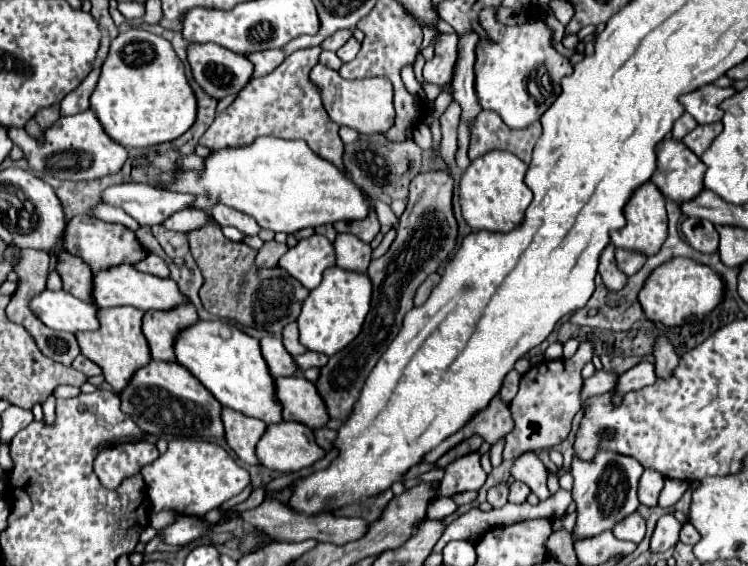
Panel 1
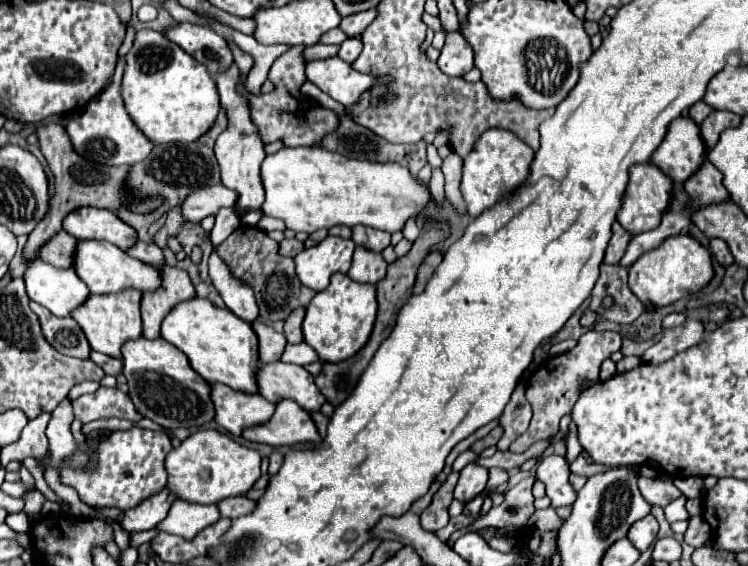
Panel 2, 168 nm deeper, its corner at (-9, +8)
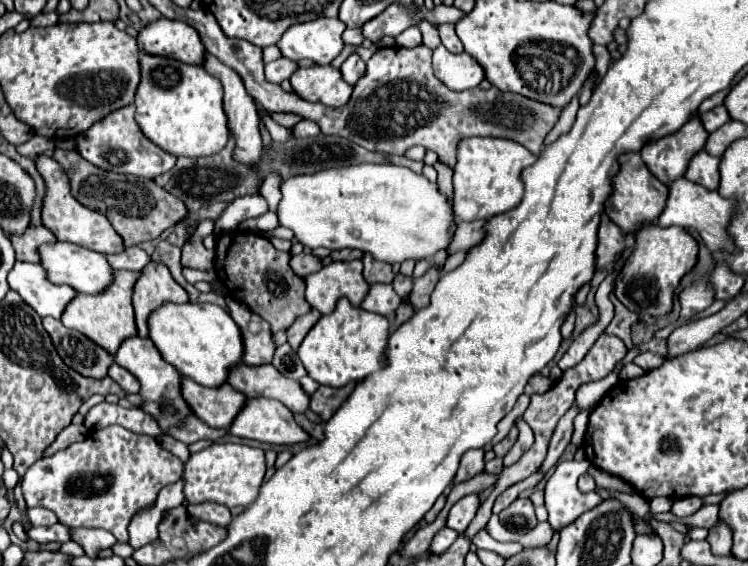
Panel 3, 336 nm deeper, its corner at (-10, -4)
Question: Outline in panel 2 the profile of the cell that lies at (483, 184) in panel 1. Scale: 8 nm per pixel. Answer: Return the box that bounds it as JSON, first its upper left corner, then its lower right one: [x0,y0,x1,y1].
[460,128,534,218]

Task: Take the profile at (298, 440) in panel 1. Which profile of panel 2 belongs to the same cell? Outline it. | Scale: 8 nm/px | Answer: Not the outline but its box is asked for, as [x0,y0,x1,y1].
[242,400,320,446]

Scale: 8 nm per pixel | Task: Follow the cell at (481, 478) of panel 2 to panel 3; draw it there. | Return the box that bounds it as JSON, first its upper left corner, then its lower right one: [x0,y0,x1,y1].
[447,494,479,532]

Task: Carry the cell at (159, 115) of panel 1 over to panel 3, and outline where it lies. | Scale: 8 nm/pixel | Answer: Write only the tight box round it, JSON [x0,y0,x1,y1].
[135,54,229,158]

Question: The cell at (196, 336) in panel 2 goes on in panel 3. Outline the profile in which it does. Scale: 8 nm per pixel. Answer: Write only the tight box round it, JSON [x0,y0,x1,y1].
[149,304,243,388]

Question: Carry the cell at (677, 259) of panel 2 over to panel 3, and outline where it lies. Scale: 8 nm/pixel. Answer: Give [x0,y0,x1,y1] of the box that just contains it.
[615,224,697,316]

